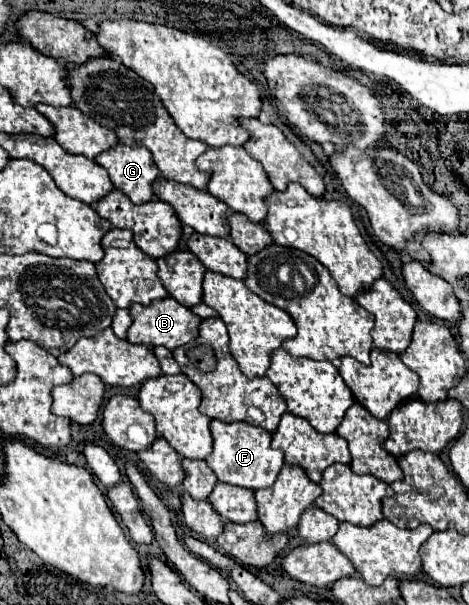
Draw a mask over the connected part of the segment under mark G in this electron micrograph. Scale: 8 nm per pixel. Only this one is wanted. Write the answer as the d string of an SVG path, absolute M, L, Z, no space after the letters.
M118 143L114 149L100 153L94 161L108 171L114 189L126 193L132 203L144 203L154 197L152 183L160 177L160 171L146 147Z

